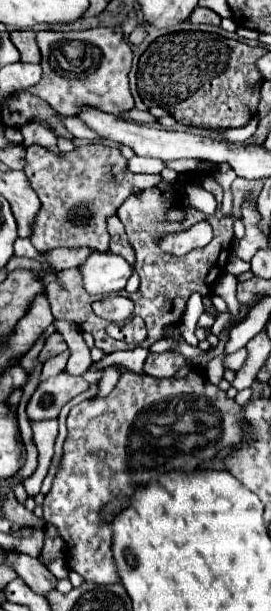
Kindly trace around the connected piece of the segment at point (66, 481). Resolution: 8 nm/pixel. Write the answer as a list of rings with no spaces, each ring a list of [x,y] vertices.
[[[201,368],[193,370],[181,380],[175,378],[153,378],[139,376],[133,372],[121,374],[115,390],[101,400],[83,400],[73,406],[67,416],[67,440],[63,444],[63,466],[57,472],[53,486],[43,502],[45,520],[55,524],[61,538],[67,544],[67,566],[69,570],[79,572],[87,582],[95,584],[113,584],[119,582],[119,572],[113,560],[111,544],[113,530],[111,518],[103,518],[101,510],[107,502],[115,498],[129,500],[139,486],[147,486],[151,480],[157,480],[165,472],[181,470],[185,474],[193,472],[205,460],[215,458],[221,450],[239,446],[245,436],[243,426],[243,408],[227,398],[217,386],[209,384]]]

